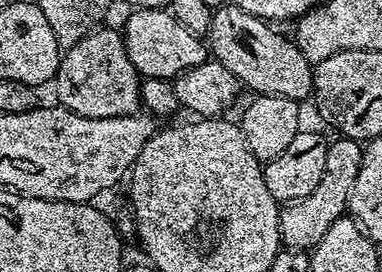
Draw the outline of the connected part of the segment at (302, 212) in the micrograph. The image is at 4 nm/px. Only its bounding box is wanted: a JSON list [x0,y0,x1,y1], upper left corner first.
[280,138,363,252]

